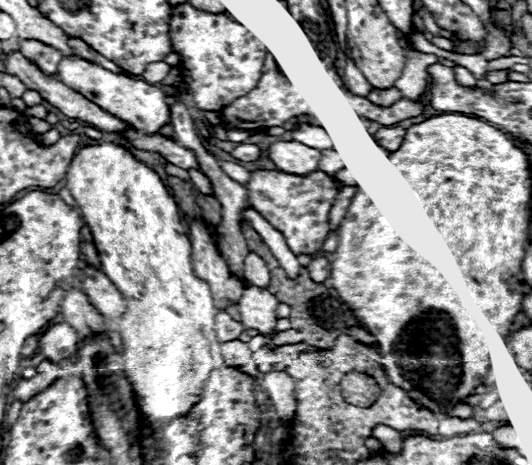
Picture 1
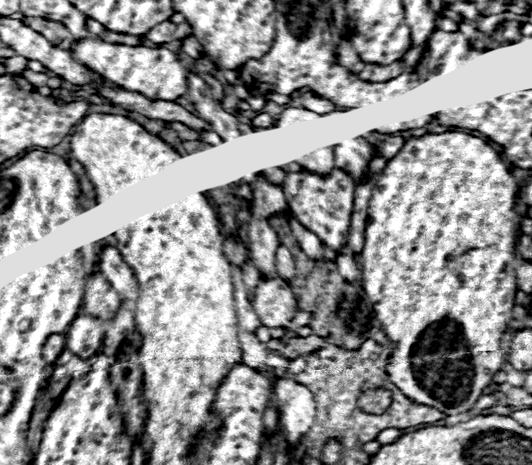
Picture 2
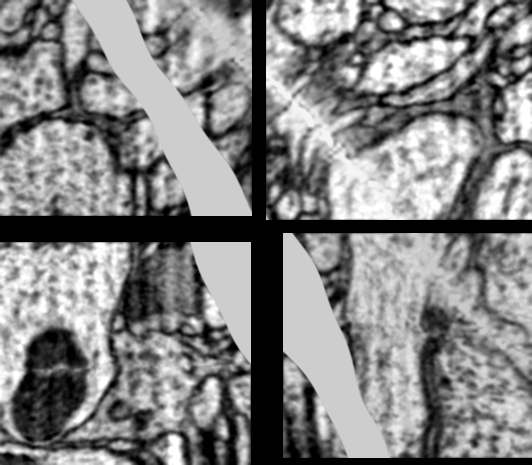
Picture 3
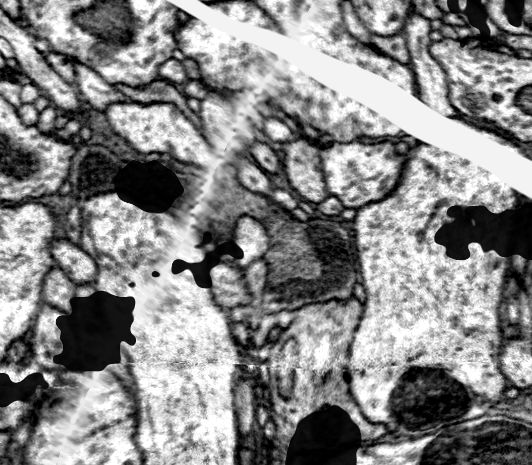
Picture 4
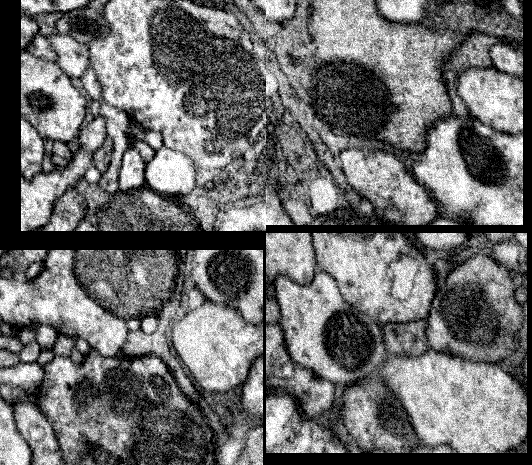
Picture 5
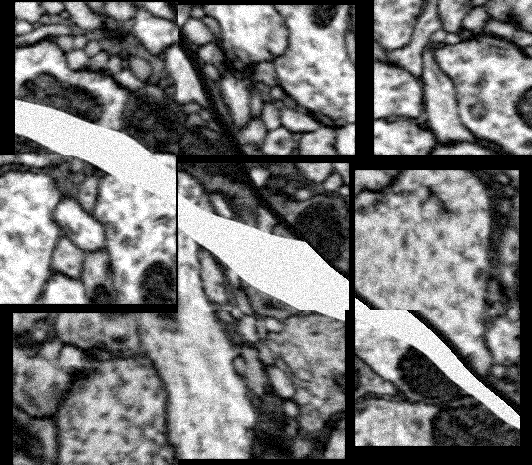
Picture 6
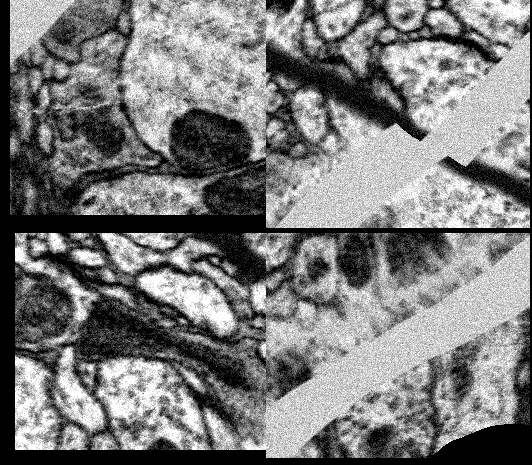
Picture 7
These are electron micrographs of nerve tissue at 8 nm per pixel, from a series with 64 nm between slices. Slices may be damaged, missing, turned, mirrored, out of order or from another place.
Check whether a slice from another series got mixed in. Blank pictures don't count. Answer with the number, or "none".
5

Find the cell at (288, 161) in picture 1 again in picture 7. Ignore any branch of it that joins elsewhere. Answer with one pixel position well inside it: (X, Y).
(307, 106)

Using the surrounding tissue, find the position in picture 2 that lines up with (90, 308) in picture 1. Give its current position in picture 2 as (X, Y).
(114, 301)

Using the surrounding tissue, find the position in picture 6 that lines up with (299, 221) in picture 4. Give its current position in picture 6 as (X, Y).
(297, 205)

